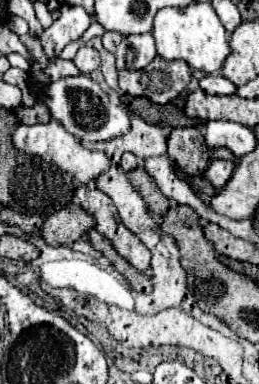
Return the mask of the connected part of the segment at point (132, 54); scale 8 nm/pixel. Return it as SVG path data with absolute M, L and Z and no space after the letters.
M150 34L124 36L116 48L116 68L118 70L142 70L156 56L156 44Z

